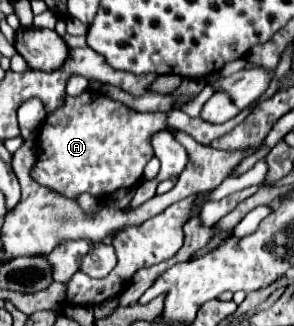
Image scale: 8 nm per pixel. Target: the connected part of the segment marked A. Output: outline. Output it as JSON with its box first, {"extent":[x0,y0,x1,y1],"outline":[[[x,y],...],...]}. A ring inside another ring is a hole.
{"extent":[30,91,168,201],"outline":[[[84,91],[78,97],[66,95],[62,107],[58,107],[58,111],[52,111],[38,131],[36,137],[38,159],[30,175],[42,187],[48,187],[50,191],[60,193],[64,197],[78,199],[78,195],[90,193],[92,197],[106,201],[118,189],[130,189],[140,185],[144,165],[154,157],[150,139],[152,135],[164,131],[166,127],[168,127],[166,113],[140,113],[98,91]]]}

